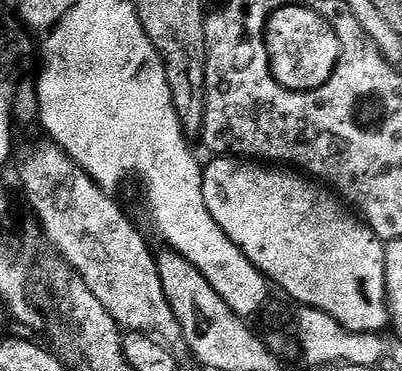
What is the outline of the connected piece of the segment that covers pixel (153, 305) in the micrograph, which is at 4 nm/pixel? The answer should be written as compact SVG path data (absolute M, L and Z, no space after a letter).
M52 142L37 144L21 160L21 184L29 195L29 204L38 216L40 227L50 244L64 256L65 261L87 282L87 290L103 302L103 310L115 318L122 330L146 332L170 346L182 343L181 327L163 294L154 249L149 249L141 232L125 217L125 212L112 200L110 193L99 187L75 161Z

